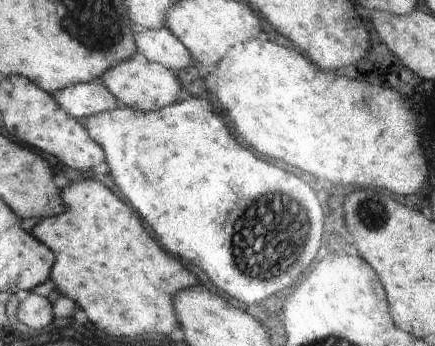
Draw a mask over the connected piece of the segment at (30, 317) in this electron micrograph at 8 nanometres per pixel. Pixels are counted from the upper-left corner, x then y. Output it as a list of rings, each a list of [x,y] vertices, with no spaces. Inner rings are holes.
[[[33,291],[22,295],[17,310],[17,318],[19,318],[19,322],[23,322],[25,326],[29,326],[33,330],[41,330],[53,322],[49,302],[45,297],[39,296]]]

